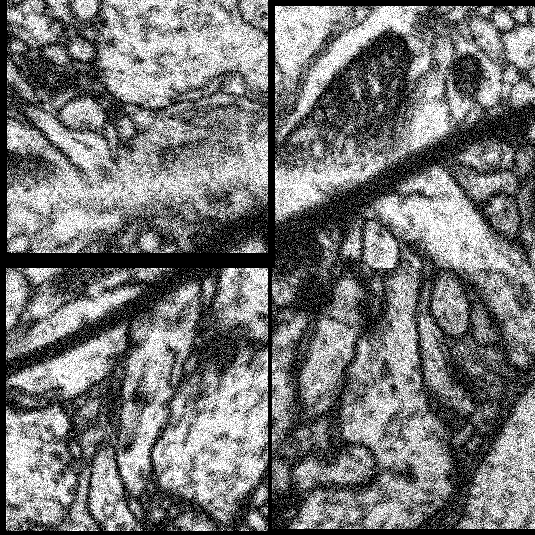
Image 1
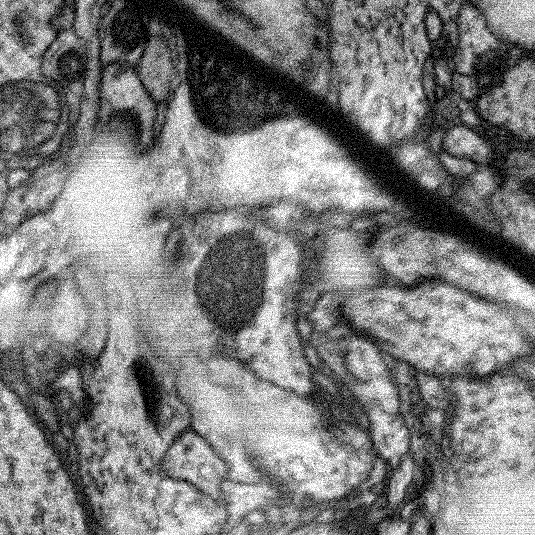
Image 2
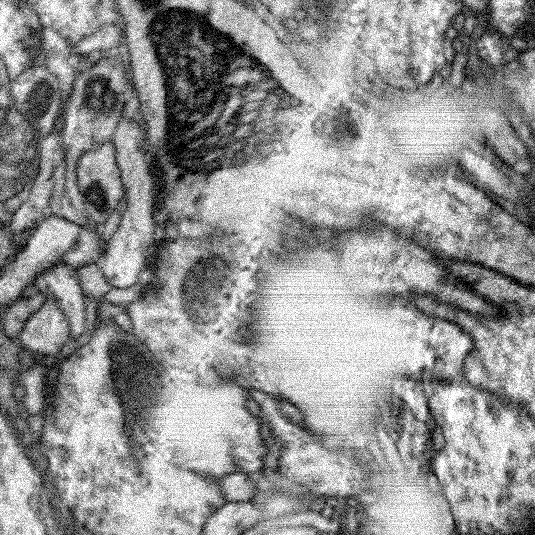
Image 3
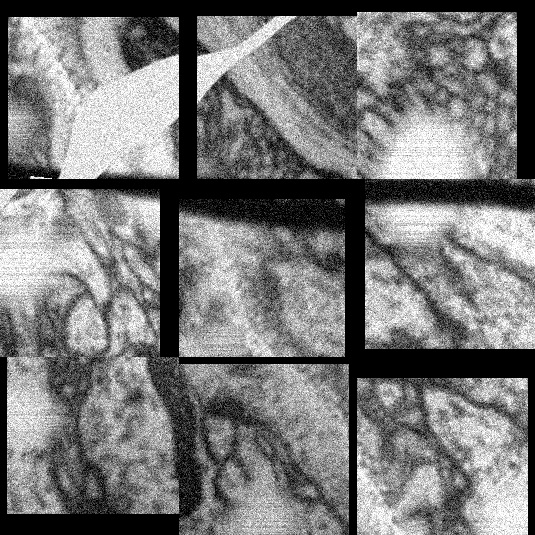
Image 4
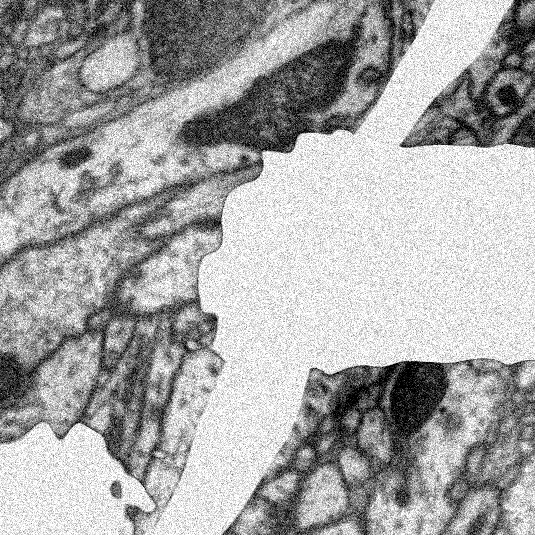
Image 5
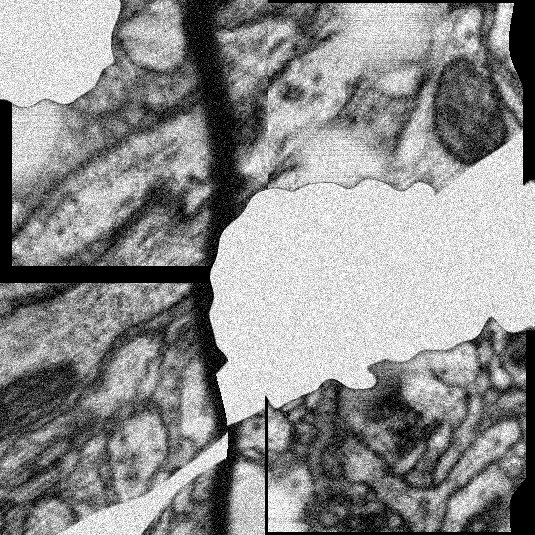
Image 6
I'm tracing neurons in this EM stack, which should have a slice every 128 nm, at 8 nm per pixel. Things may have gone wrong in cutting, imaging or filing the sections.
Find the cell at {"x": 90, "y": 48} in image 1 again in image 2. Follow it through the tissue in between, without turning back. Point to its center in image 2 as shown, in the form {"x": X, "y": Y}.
{"x": 443, "y": 76}

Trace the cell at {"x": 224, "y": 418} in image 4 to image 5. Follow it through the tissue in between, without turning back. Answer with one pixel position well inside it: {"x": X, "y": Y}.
{"x": 374, "y": 435}

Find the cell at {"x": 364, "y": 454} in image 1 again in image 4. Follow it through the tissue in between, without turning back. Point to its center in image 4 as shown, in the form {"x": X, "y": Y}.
{"x": 233, "y": 483}

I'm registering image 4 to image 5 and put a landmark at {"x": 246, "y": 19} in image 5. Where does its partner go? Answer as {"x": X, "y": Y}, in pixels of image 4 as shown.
{"x": 283, "y": 66}

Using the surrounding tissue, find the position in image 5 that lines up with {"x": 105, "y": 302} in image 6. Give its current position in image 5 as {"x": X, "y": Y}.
{"x": 50, "y": 270}

